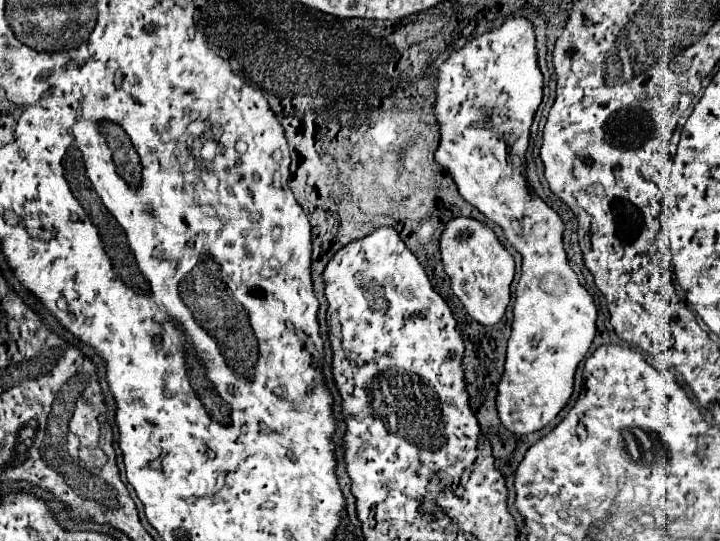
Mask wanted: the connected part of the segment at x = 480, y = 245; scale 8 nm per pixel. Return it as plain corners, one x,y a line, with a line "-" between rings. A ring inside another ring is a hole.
453,217
443,233
441,233
441,261
443,261
443,269
447,273
447,277
451,279
451,289
455,293
455,297
459,297
459,301
463,303
465,311
481,325
491,327
495,323
499,323
505,315
505,309
511,301
511,281
515,275
515,261
513,255
499,243
499,239
495,237
495,233
485,227
483,223
471,219
471,217

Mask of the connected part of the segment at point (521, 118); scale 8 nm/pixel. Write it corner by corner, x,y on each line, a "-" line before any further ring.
525,17
507,19
501,27
491,29
469,41
463,49
451,53
437,65
435,77
435,119
439,125
439,149
435,161
447,169
459,187
461,197
477,207
487,219
497,223
515,251
523,255
521,279
515,289
513,331
507,343
503,377
497,385
497,413
507,431
529,435
551,423
573,395
573,377
579,361
587,355
593,337
597,309
593,297
579,285
577,275
567,263
563,249
561,217
529,189
525,179
525,151
533,115
543,99
543,75
537,65
535,27

